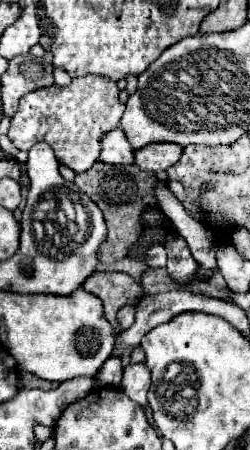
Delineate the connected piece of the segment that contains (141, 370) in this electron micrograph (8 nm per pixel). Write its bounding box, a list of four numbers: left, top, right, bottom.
[122,364,150,406]

